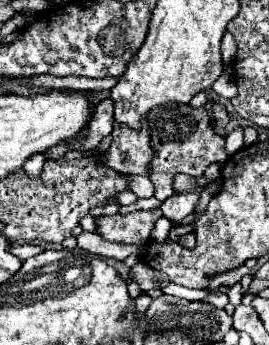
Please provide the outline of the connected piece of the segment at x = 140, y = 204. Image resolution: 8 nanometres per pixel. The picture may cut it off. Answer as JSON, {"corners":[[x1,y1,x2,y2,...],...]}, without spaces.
{"corners":[[154,196,148,199,138,198,138,200,130,205,121,206,121,212,127,214,127,212,135,212,139,210,152,210,160,208,162,202,157,200]]}

